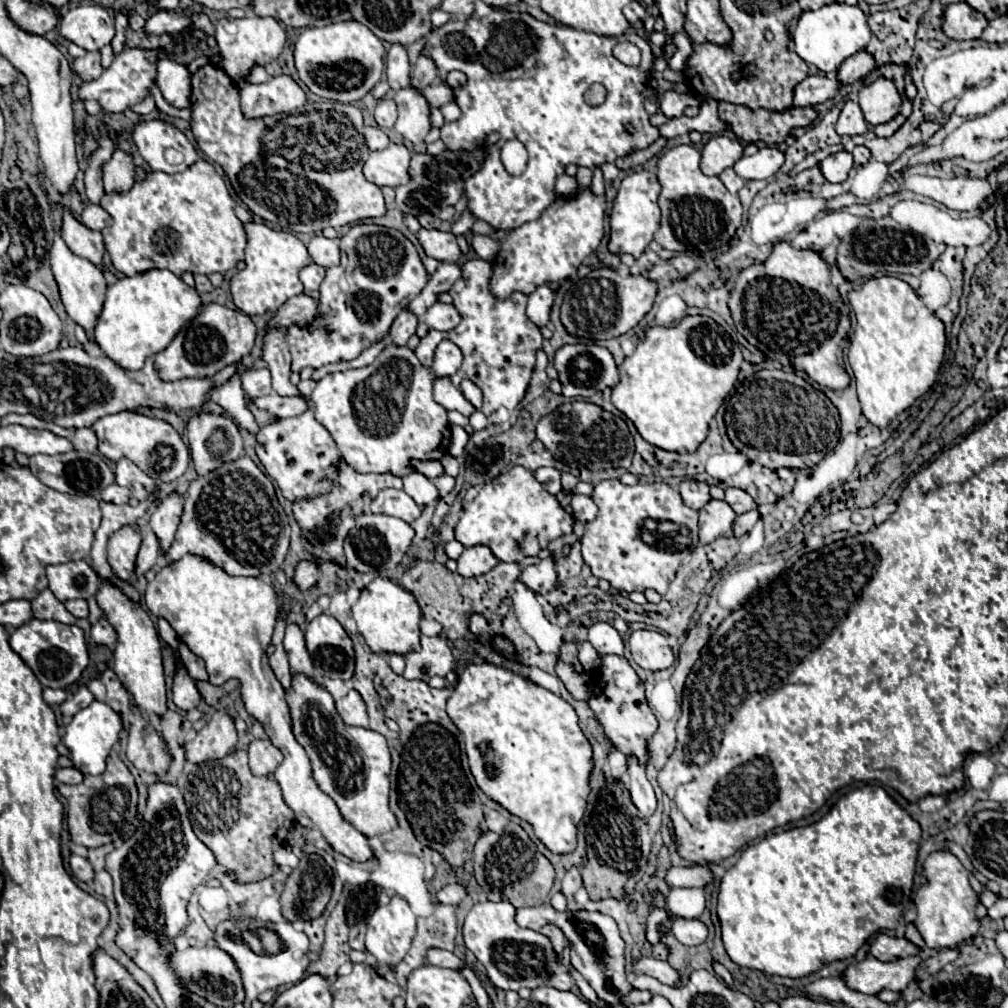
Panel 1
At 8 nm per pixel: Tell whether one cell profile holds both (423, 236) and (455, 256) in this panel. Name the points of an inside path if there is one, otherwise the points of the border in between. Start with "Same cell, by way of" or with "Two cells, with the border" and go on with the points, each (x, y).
Same cell, by way of (437, 252)

